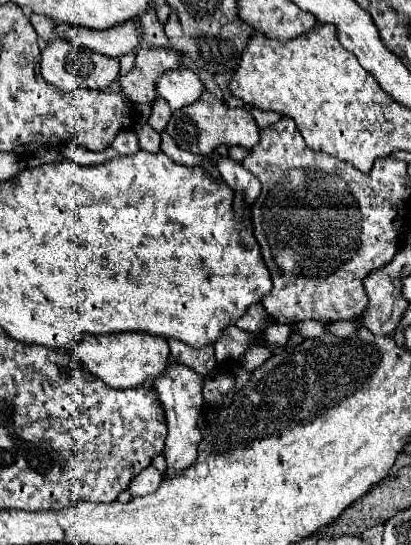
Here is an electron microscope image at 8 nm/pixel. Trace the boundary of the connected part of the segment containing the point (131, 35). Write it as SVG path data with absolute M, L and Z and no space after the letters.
M127 20L125 24L117 24L107 30L91 30L91 28L71 26L71 24L59 24L55 32L57 36L65 36L77 46L89 48L93 52L99 52L111 58L135 54L141 44L141 32L139 32L137 20Z

